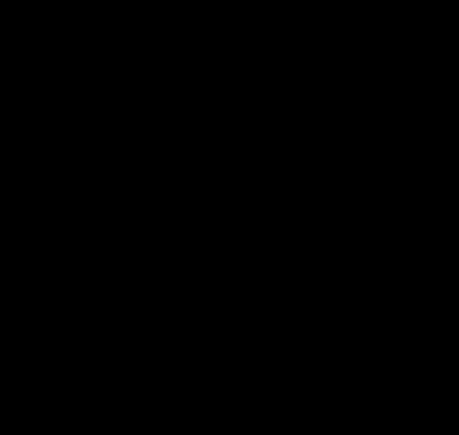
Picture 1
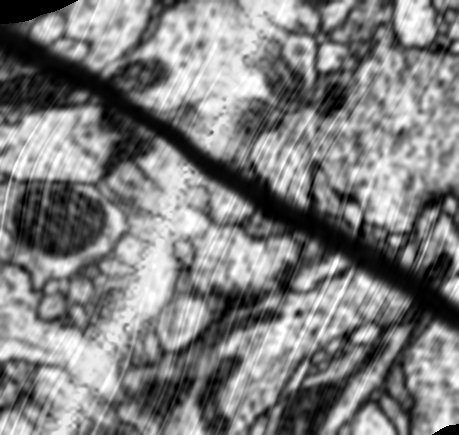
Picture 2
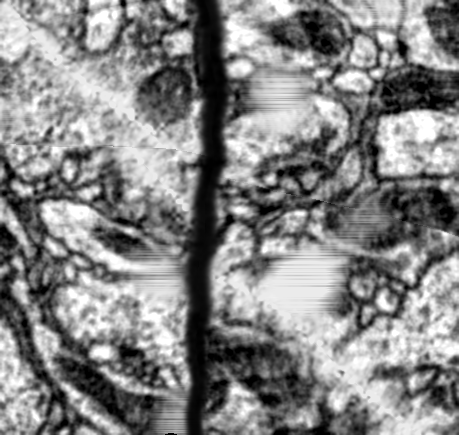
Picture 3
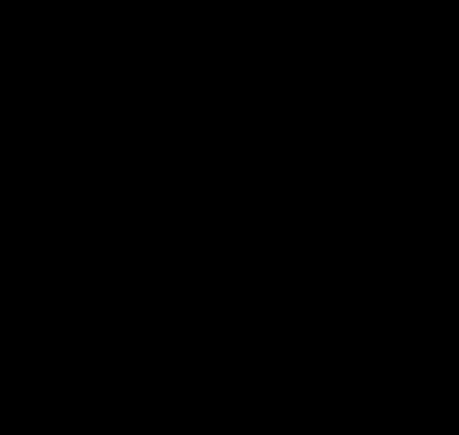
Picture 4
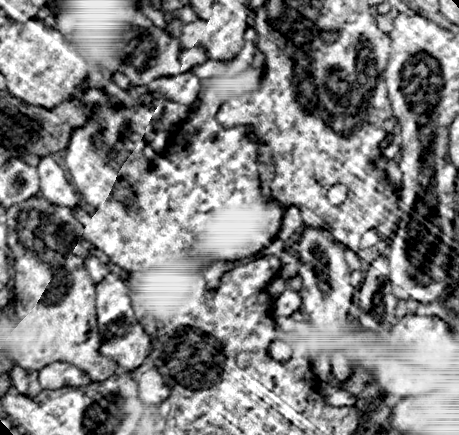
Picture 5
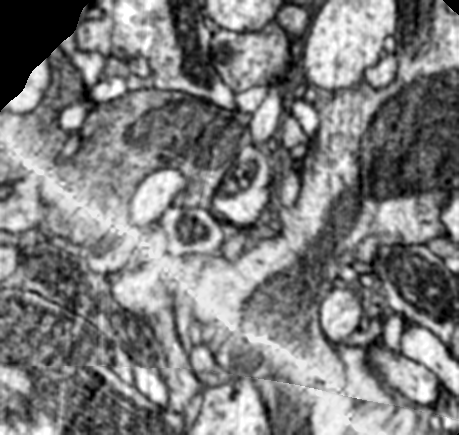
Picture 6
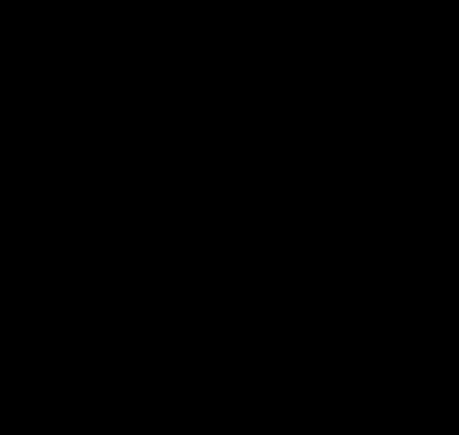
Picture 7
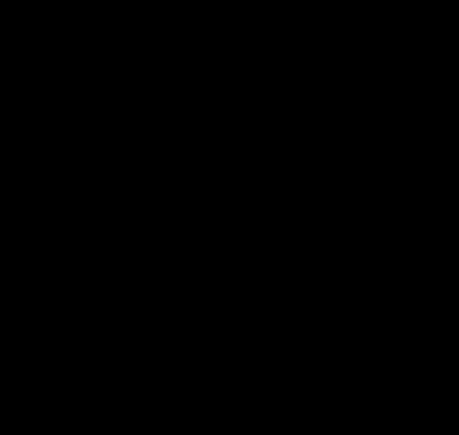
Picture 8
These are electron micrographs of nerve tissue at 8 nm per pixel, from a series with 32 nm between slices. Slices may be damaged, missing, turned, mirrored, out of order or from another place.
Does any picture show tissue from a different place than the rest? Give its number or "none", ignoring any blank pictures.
6

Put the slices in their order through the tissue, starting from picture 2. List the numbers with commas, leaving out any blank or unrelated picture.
2, 3, 5

